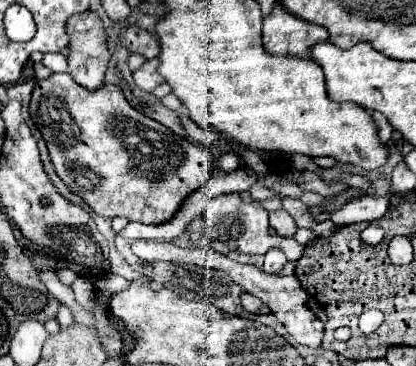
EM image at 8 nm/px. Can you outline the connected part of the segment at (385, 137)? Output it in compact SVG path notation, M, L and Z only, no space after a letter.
M374 112L374 114L372 114L372 120L374 120L376 126L378 126L378 136L380 136L380 140L382 140L382 142L388 142L390 136L392 136L392 126L388 124L388 120L386 120L380 112Z

